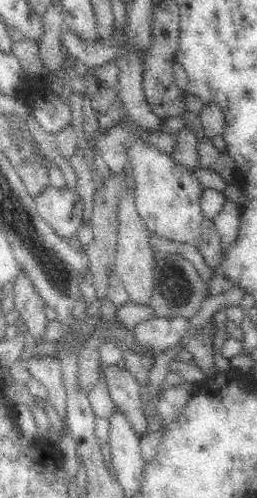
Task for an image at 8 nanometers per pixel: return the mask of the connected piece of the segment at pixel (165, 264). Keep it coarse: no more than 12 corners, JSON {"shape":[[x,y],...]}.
{"shape":[[182,253],[154,260],[156,317],[193,318],[207,286]]}

